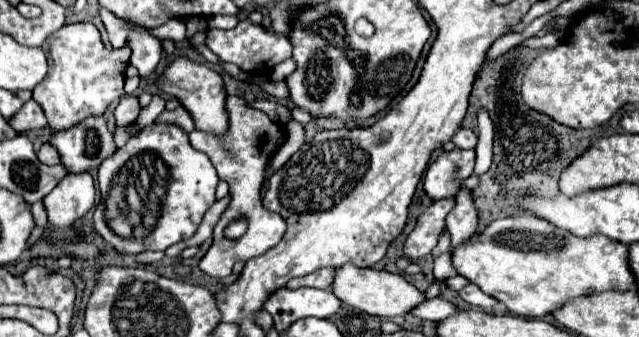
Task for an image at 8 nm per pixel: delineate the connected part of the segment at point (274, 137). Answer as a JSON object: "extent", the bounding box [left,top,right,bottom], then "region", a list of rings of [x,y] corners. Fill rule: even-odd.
{"extent":[189,96,287,278],"region":[[[229,96],[225,100],[225,110],[229,116],[229,128],[223,136],[213,136],[213,134],[207,134],[201,130],[193,130],[189,134],[191,146],[195,150],[207,154],[219,174],[219,180],[225,180],[229,184],[231,202],[229,202],[227,210],[221,214],[219,222],[215,224],[211,248],[199,262],[199,268],[205,274],[217,276],[217,278],[229,276],[235,262],[239,262],[239,260],[247,262],[247,260],[263,254],[267,248],[273,248],[277,244],[277,240],[281,240],[285,234],[285,220],[281,216],[269,212],[261,204],[261,190],[267,180],[265,170],[271,164],[271,156],[275,156],[275,152],[285,144],[287,132],[285,132],[285,128],[281,128],[279,124],[271,121],[265,113],[249,108],[245,104],[245,100],[241,100],[239,96]],[[237,216],[247,216],[249,228],[247,228],[245,236],[241,236],[237,240],[227,240],[223,236],[223,228]]]}

